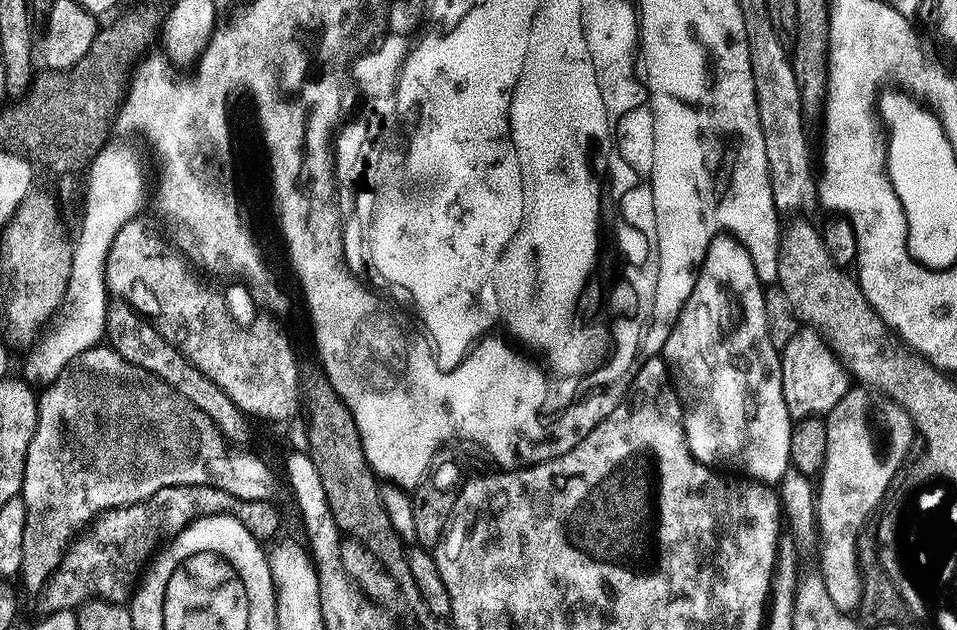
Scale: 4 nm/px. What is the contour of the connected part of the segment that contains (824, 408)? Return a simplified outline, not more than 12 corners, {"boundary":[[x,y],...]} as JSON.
{"boundary":[[820,333],[786,346],[785,402],[824,418],[848,396],[850,373]]}

